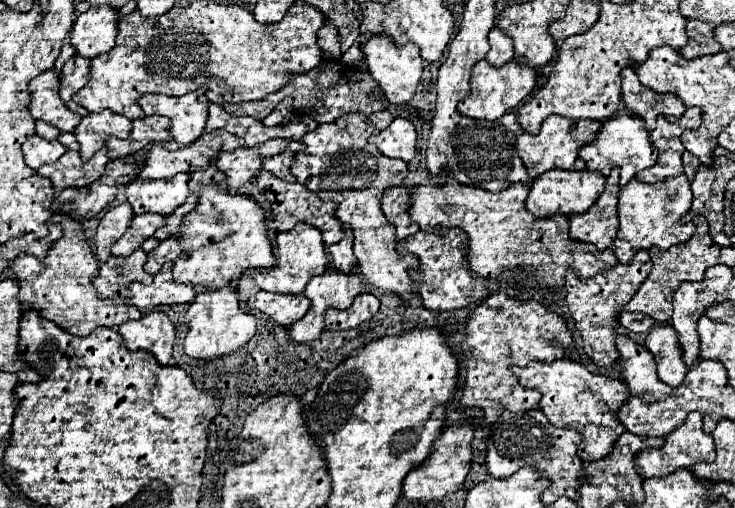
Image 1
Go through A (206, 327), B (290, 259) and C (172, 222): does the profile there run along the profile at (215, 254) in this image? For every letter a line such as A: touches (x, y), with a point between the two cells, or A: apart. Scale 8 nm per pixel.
A: touches (215, 288)
B: touches (269, 266)
C: touches (186, 213)

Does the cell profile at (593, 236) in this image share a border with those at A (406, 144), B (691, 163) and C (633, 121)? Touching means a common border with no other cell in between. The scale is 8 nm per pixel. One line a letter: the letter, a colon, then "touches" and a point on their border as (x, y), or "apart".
A: apart
B: apart
C: touches (619, 174)

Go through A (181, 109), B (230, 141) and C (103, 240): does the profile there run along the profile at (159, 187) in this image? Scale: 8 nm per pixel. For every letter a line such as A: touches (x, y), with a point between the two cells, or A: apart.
A: apart
B: touches (164, 178)
C: touches (130, 207)

